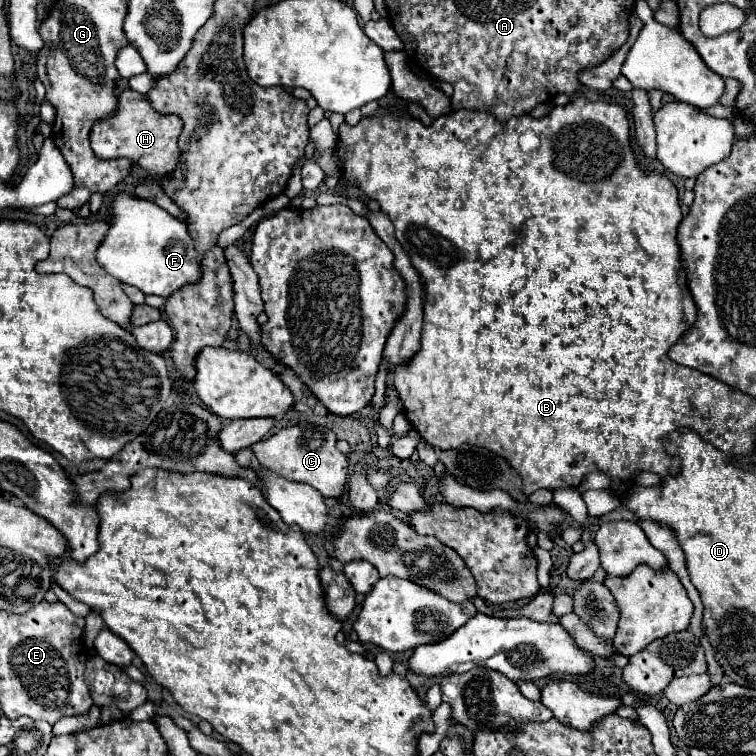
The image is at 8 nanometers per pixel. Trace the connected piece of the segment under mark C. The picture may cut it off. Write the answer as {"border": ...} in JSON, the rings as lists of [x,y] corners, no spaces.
{"border":[[[307,423],[285,427],[273,437],[251,445],[251,451],[257,455],[263,467],[281,473],[285,479],[307,483],[323,497],[339,497],[347,485],[349,463],[347,457],[335,447],[335,433],[331,429]]]}

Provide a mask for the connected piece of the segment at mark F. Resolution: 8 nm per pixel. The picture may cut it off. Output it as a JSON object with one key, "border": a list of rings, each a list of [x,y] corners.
{"border":[[[127,193],[117,195],[109,211],[113,225],[97,251],[97,259],[109,275],[137,287],[145,295],[159,295],[165,299],[181,287],[201,279],[201,255],[183,221],[177,221],[151,201],[141,201]]]}

